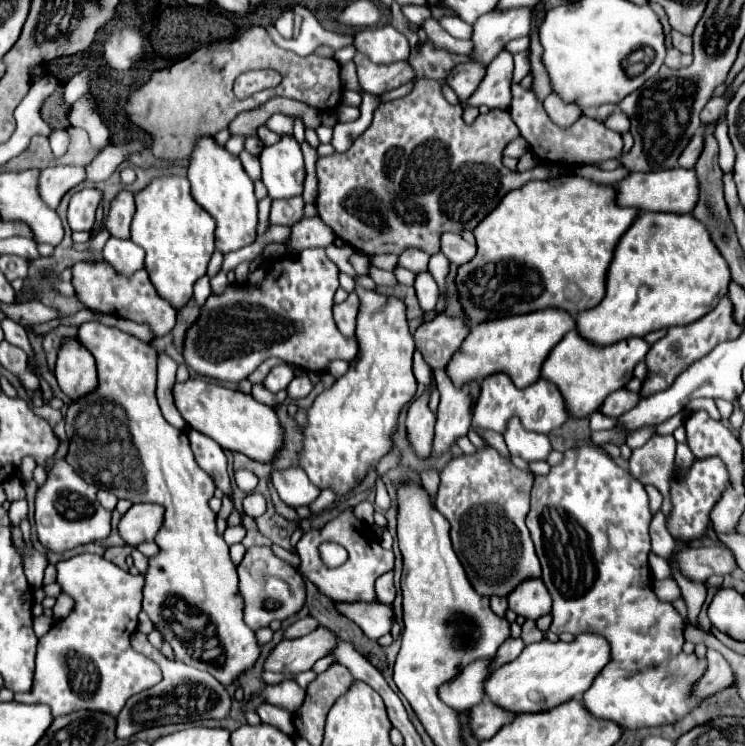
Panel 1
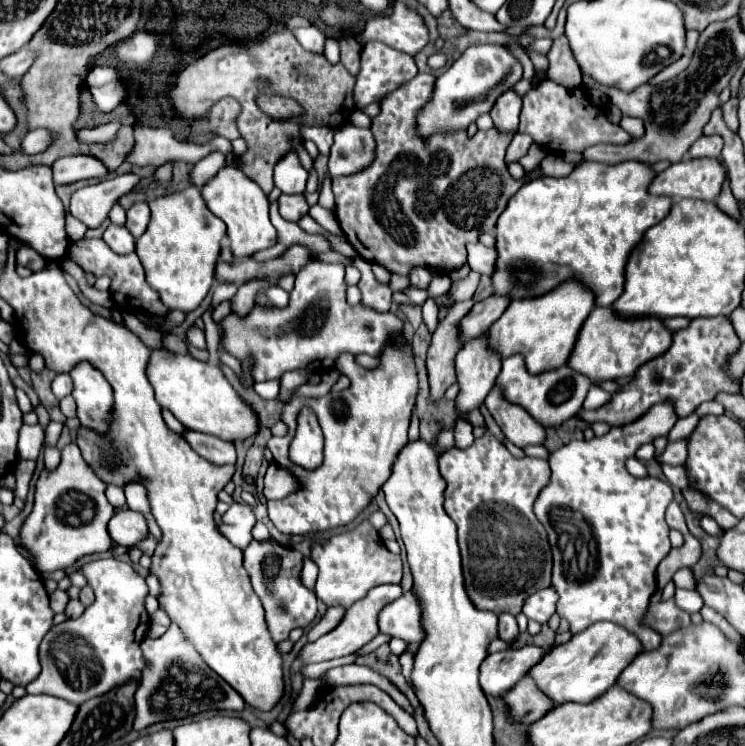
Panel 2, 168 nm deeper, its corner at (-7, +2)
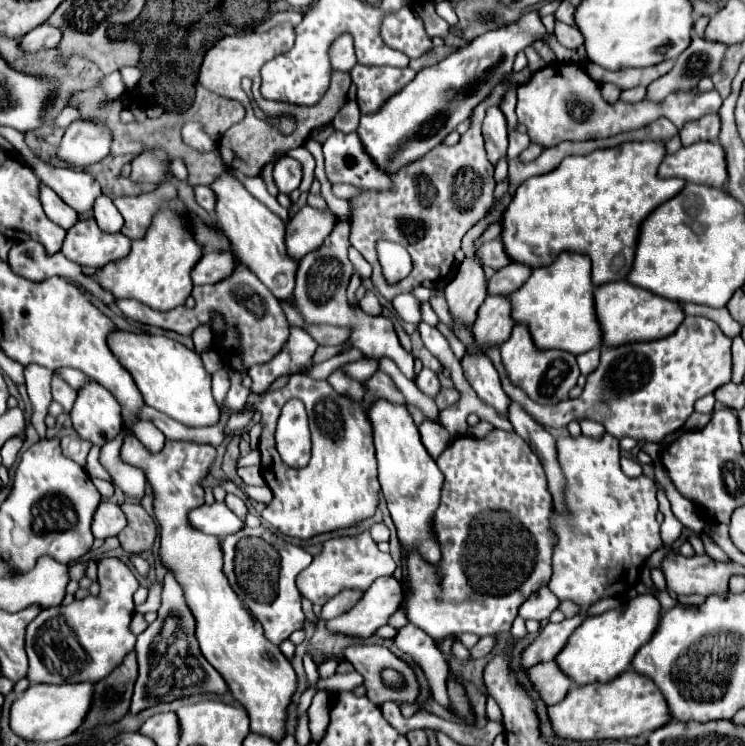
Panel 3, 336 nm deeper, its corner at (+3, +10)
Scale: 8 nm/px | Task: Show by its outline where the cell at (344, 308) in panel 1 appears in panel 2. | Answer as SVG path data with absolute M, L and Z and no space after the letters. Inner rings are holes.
M354 256L352 264L362 274L362 278L358 282L358 288L362 292L362 306L368 306L376 312L388 312L390 304L392 304L392 290L386 284L376 280L376 276L370 268L370 262L364 260L362 256Z

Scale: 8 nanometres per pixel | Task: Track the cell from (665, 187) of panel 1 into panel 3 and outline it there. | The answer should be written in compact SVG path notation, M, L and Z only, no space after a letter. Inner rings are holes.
M698 142L668 154L658 174L662 178L682 178L686 182L720 188L728 180L726 152L718 142Z

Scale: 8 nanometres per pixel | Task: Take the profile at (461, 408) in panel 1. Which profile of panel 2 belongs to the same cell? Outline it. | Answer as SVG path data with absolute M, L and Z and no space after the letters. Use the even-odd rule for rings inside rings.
M484 336L470 340L456 354L456 382L460 386L456 396L456 412L460 418L480 408L492 390L500 368L500 358L488 356L488 352L484 352Z

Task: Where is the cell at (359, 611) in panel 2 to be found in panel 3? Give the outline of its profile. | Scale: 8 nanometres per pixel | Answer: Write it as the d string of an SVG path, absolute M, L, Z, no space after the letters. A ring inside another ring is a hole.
M394 576L378 578L362 596L362 600L342 616L328 622L328 628L340 634L352 634L358 638L370 638L380 626L388 624L388 618L400 610L404 600L402 582Z

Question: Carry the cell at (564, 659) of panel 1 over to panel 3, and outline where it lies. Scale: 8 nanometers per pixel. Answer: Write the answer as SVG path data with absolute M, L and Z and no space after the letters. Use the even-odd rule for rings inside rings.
M642 594L600 616L590 616L582 622L582 628L570 636L556 662L566 672L566 676L572 676L576 686L590 682L610 682L630 668L634 654L654 636L660 626L660 614L660 602L650 594Z

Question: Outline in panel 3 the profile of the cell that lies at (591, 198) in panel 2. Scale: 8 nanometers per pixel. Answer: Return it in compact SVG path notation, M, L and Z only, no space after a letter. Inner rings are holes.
M624 142L616 148L596 150L586 156L570 156L562 160L562 164L552 172L532 176L518 186L510 206L504 212L502 242L506 242L506 252L510 252L510 258L514 262L530 264L532 268L552 264L560 252L588 254L594 266L592 282L596 286L604 282L624 280L634 262L634 248L640 234L640 224L650 212L654 212L666 200L674 198L686 186L686 182L682 180L668 180L658 176L658 166L664 156L664 142Z

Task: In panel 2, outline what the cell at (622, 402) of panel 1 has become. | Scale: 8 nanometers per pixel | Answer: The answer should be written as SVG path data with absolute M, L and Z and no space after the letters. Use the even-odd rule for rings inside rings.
M592 386L588 390L588 396L584 400L584 408L586 410L596 410L596 408L602 408L604 404L608 404L612 398L612 394L608 394L606 390L602 390L600 386Z

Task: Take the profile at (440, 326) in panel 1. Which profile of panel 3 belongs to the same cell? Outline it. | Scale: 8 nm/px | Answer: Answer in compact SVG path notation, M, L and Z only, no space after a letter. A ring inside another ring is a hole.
M512 262L488 280L488 294L512 294L530 278L530 274L532 268L528 264Z

